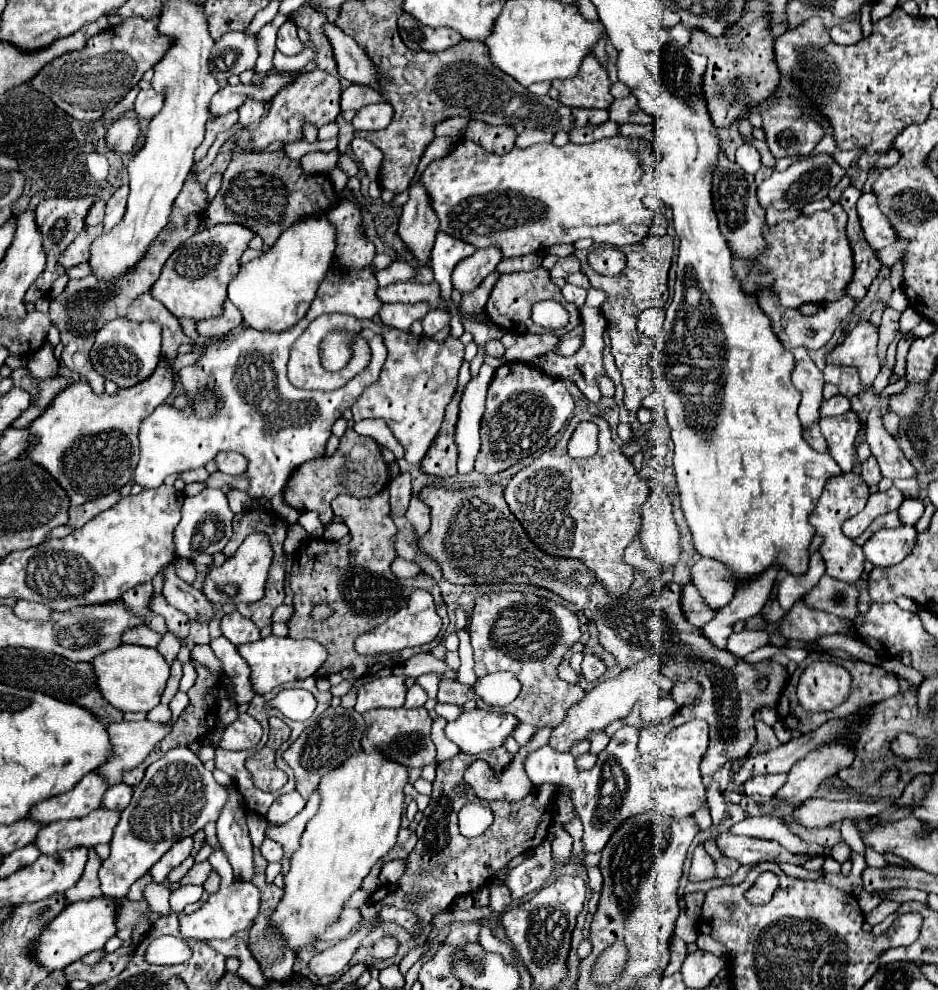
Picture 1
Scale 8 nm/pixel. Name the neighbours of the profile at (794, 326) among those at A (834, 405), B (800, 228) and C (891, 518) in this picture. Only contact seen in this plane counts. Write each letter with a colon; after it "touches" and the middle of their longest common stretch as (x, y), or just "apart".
A: apart
B: touches (775, 293)
C: apart

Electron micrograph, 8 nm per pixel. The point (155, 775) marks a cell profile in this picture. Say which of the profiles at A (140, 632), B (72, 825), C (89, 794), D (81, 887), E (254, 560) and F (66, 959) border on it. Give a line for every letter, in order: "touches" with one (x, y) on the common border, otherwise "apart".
A: apart
B: touches (114, 827)
C: apart
D: touches (98, 878)
E: apart
F: touches (110, 896)

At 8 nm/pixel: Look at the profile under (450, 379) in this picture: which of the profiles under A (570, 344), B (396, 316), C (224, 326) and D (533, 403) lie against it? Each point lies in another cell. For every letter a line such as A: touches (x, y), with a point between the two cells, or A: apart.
A: apart
B: touches (394, 326)
C: apart
D: apart

